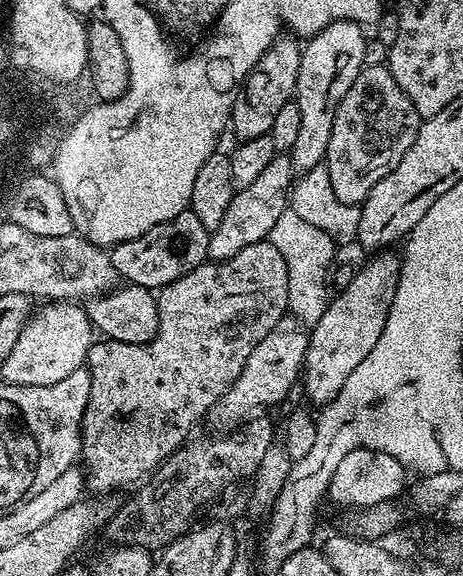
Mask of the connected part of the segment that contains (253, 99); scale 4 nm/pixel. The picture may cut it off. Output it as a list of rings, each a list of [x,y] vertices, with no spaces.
[[[279,36],[274,39],[268,52],[264,52],[264,56],[258,61],[254,73],[242,83],[234,101],[228,126],[231,131],[234,129],[235,139],[247,142],[256,136],[269,134],[280,108],[284,108],[284,104],[295,97],[294,89],[301,59],[302,46],[293,37]]]

